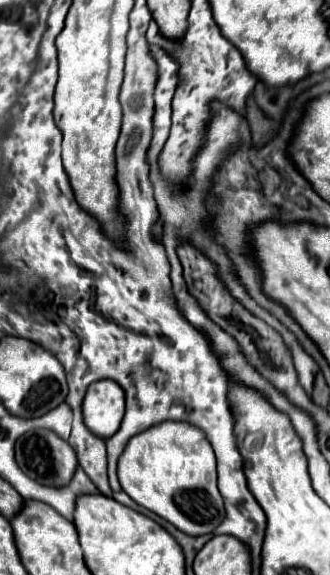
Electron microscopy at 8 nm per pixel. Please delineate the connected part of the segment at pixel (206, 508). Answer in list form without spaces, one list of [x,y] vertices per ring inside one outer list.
[[[164,422],[164,424],[156,424],[154,428],[134,436],[118,460],[118,478],[120,478],[122,490],[134,502],[138,502],[146,510],[158,514],[160,518],[168,520],[172,526],[176,526],[184,534],[190,534],[190,536],[208,534],[224,520],[224,512],[222,512],[224,501],[218,494],[218,486],[216,486],[214,450],[212,450],[210,442],[206,440],[204,432],[194,428],[192,424]]]

